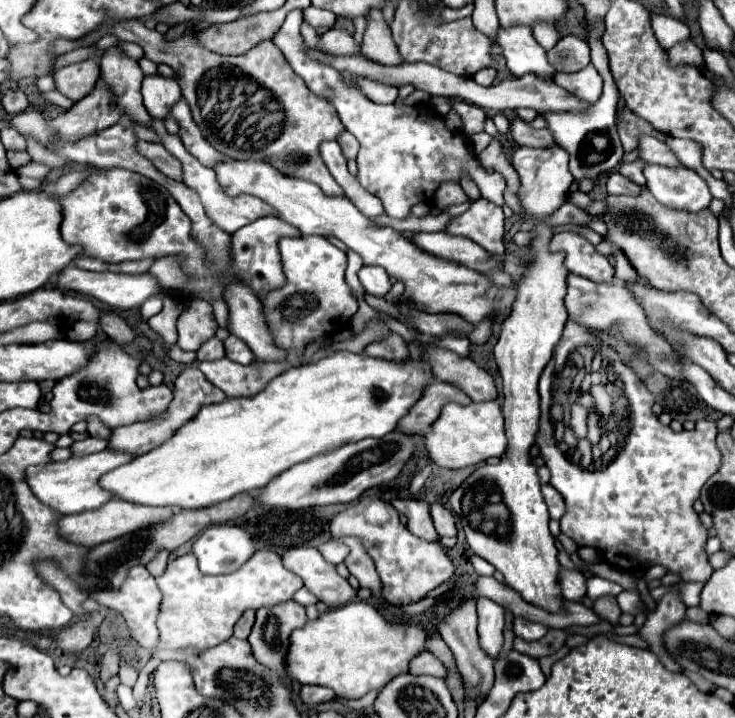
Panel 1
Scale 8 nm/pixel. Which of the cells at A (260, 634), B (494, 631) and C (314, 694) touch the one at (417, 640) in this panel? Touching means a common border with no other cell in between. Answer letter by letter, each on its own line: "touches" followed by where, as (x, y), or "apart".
A: touches (289, 648)
B: apart
C: touches (321, 685)

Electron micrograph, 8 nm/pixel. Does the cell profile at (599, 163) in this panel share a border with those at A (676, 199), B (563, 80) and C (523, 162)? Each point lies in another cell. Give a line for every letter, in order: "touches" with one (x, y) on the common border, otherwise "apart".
A: apart
B: touches (602, 84)
C: touches (569, 159)

